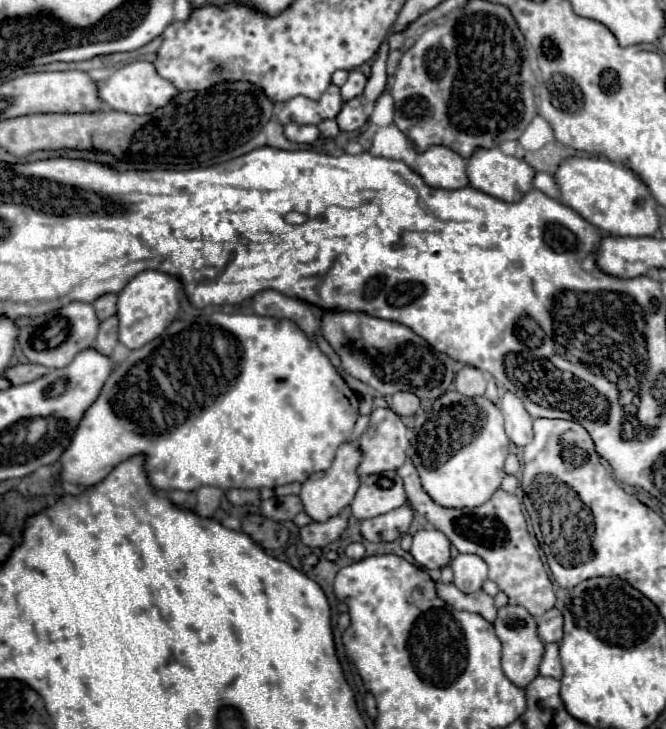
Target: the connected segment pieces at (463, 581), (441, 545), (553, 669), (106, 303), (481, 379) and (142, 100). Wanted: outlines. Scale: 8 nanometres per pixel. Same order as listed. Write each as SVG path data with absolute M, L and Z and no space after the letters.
M458 554L450 566L454 570L454 584L462 592L476 592L486 582L488 566L474 554Z
M418 530L410 548L414 560L428 568L444 568L450 562L450 542L440 530Z
M546 644L546 652L540 664L540 674L560 680L562 678L562 664L560 664L560 646L558 644Z
M104 294L94 302L94 310L98 314L100 320L110 318L112 314L116 314L116 302L118 302L118 294Z
M464 366L454 380L454 386L460 394L466 396L480 396L486 390L486 376L482 370L474 368L474 366Z
M144 60L130 62L122 68L114 70L108 78L98 80L96 86L98 86L100 102L106 102L112 110L120 110L120 112L128 112L128 114L152 114L160 106L166 106L178 94L174 84L170 84L168 80L158 76L158 72L154 70L154 64L144 62Z

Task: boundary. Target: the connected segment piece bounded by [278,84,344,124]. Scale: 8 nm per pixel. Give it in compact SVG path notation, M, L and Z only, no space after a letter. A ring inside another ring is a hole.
M330 84L322 98L310 100L306 96L298 96L286 102L282 112L278 114L278 120L282 124L318 124L326 118L336 118L336 114L342 110L342 98L340 98L340 88Z

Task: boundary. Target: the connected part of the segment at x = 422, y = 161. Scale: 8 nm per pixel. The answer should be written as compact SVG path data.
M430 146L424 152L416 152L412 170L432 188L456 190L468 186L464 158L446 146Z

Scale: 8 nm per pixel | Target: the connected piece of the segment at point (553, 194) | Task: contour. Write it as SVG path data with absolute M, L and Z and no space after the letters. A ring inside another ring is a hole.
M536 172L536 174L534 174L534 182L532 182L532 186L534 186L536 190L544 192L544 194L550 196L550 198L558 198L558 184L556 184L556 180L554 180L552 174Z

